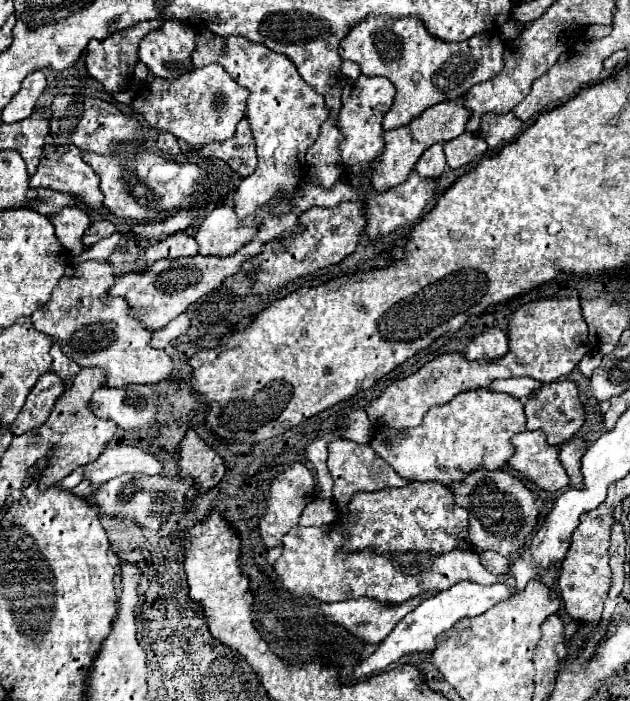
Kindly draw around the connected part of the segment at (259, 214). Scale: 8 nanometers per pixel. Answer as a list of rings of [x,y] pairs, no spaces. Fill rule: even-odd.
[[[202,28],[196,32],[196,48],[190,60],[194,68],[202,68],[212,62],[222,64],[224,70],[250,92],[246,118],[256,138],[258,168],[252,176],[244,178],[234,192],[232,202],[238,220],[252,216],[256,226],[260,226],[268,214],[290,212],[292,204],[288,204],[288,196],[296,192],[304,178],[304,154],[308,146],[316,142],[320,124],[328,118],[324,98],[300,78],[296,66],[286,56],[264,48],[264,44],[252,44],[242,36],[224,38]]]

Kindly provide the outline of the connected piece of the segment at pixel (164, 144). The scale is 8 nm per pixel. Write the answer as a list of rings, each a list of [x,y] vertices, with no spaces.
[[[160,132],[158,134],[158,140],[156,140],[156,146],[164,154],[172,154],[174,156],[174,154],[180,152],[180,144],[178,144],[178,140],[170,132]]]

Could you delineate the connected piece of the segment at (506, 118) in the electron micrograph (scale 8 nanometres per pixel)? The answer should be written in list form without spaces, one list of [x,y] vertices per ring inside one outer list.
[[[484,114],[478,136],[486,140],[490,148],[496,148],[516,138],[520,134],[520,128],[522,128],[522,122],[512,114],[502,114],[502,116]]]

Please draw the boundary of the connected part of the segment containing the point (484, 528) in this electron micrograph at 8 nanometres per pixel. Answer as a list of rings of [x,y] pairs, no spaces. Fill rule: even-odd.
[[[478,468],[476,472],[470,472],[464,480],[450,484],[450,490],[456,498],[456,504],[466,508],[470,514],[468,538],[476,552],[494,550],[506,558],[512,558],[528,544],[528,538],[538,524],[538,508],[534,504],[532,492],[524,486],[520,478],[502,468]]]

